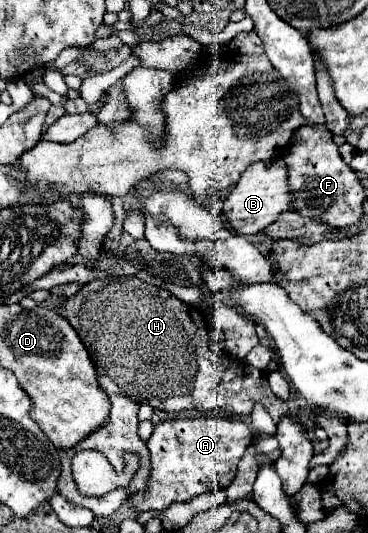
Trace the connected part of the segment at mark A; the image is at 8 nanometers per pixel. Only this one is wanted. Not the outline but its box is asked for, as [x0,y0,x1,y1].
[129,417,253,511]

